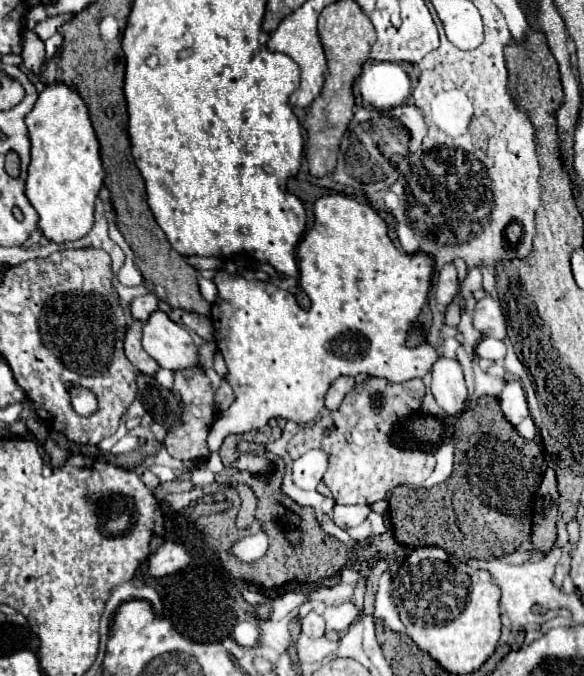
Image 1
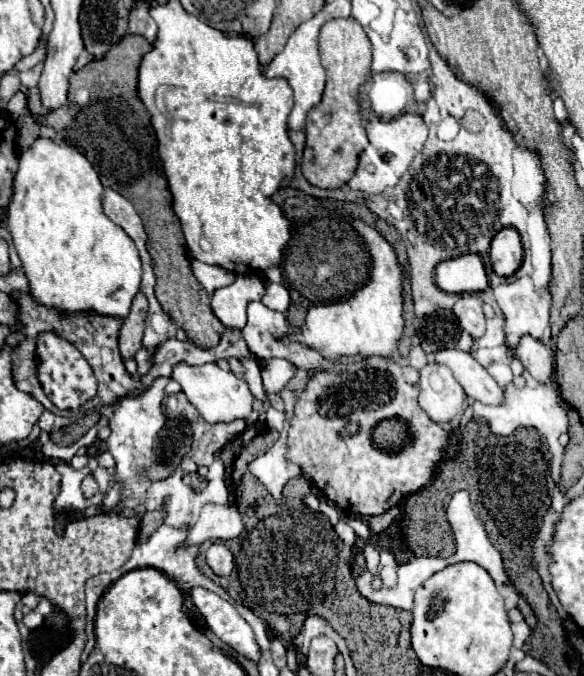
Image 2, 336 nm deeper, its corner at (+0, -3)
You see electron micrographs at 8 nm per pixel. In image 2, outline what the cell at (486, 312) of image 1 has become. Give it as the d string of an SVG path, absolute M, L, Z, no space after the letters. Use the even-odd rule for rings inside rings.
M522 337L516 347L516 357L530 373L536 373L538 383L552 383L554 353L544 343L534 341L532 337Z

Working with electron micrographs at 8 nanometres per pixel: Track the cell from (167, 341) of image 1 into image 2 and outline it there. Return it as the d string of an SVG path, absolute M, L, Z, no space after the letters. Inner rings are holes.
M206 363L200 367L190 367L190 365L176 365L172 379L176 379L182 385L184 395L188 401L200 411L200 415L208 423L230 423L236 419L248 419L252 413L252 403L254 397L248 389L248 383L238 379L234 373L220 369L216 363Z

